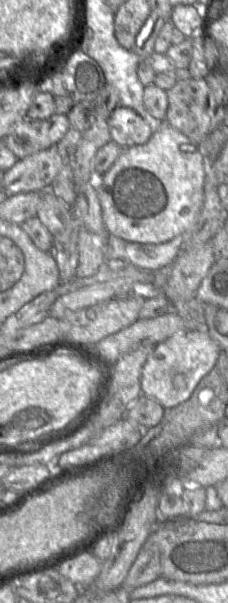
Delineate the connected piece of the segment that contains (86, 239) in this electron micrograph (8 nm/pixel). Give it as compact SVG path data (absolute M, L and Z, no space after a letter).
M80 227L76 277L83 278L94 275L106 259L103 240L84 227Z

